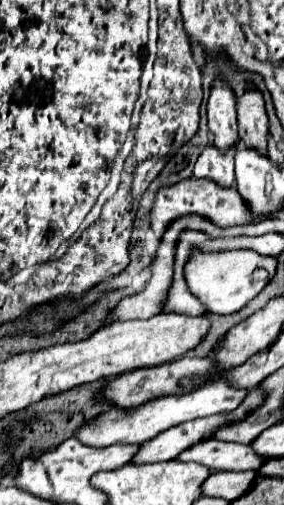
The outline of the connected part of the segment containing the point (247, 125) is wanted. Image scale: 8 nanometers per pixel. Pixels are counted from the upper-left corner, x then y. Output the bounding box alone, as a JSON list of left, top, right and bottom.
[237,91,267,155]

